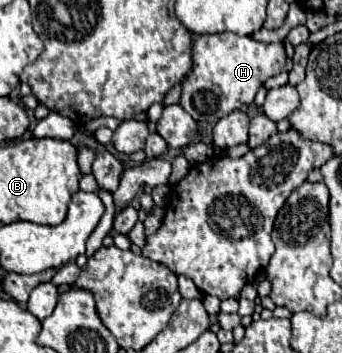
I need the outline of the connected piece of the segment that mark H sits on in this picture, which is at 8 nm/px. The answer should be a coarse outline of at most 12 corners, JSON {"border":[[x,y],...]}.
{"border":[[198,36],[180,106],[218,122],[284,70],[284,44]]}

